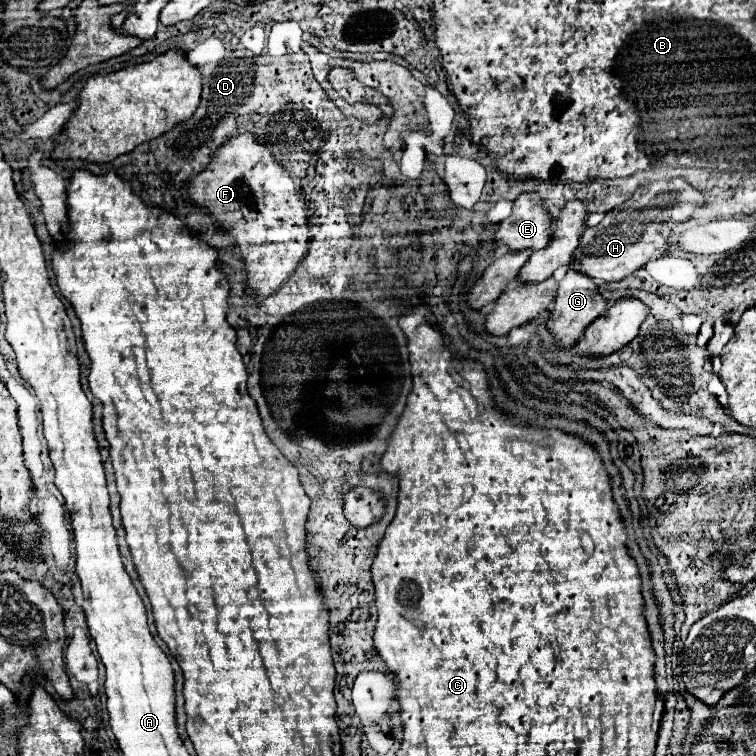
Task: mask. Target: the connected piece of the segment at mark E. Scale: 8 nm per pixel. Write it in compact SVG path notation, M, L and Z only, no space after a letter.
M535 192L521 194L513 202L513 212L503 220L493 236L495 246L507 246L509 252L541 250L549 242L551 218Z

